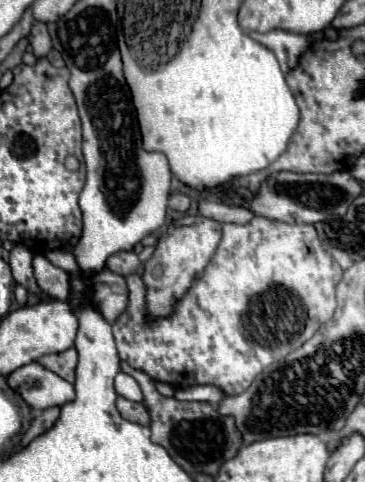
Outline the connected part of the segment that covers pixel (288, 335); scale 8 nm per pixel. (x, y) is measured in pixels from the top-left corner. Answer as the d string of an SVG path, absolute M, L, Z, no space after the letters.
M255 216L249 224L223 224L223 238L219 242L219 248L215 252L215 256L211 258L211 262L207 264L207 268L203 270L203 274L195 280L193 288L175 304L175 312L169 318L149 318L147 308L145 308L145 284L141 280L139 274L131 274L127 276L127 286L129 286L129 306L127 310L113 322L113 336L117 342L117 350L123 362L127 362L131 368L143 370L147 372L153 380L157 382L167 382L173 388L189 388L189 386L197 386L197 384L213 384L217 388L221 388L225 394L239 394L243 390L247 390L251 386L251 382L255 380L255 376L259 376L269 364L279 362L281 358L285 358L289 352L297 350L299 346L303 346L315 332L317 328L327 322L337 306L335 300L335 288L339 284L343 276L343 270L339 268L339 264L335 264L333 256L327 254L323 250L323 246L319 244L317 232L313 224L285 224L279 220L269 220L263 216Z

